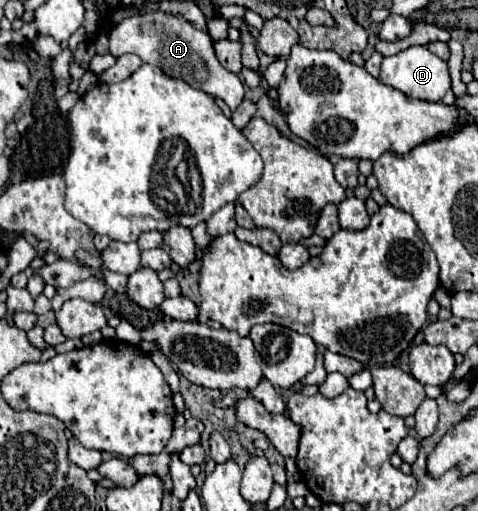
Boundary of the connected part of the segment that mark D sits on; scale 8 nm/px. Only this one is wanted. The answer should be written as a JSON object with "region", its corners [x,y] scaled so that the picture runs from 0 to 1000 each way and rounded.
{"region":[[[856,90],[851,98],[839,98],[826,110],[801,114],[793,157],[805,168],[818,168],[818,172],[843,180],[856,192],[877,192],[877,196],[893,196],[893,200],[923,200],[931,180],[944,172],[935,121],[914,114],[889,90]]]}

